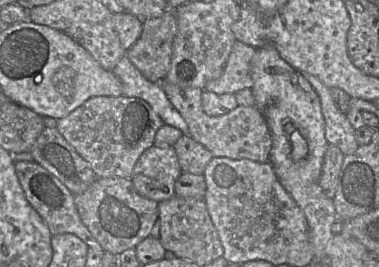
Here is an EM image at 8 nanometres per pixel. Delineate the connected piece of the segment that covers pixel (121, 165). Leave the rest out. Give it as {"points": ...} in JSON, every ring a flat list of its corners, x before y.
{"points":[[95,96,66,117,57,121,56,129,94,171,97,178,130,178,134,166,145,150,154,145,163,120,144,100,126,96]]}

